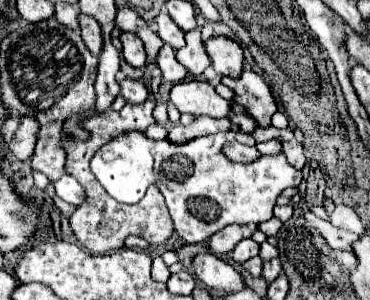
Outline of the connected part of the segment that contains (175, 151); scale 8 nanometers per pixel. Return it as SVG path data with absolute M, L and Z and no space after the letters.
M139 131L121 133L121 137L115 137L95 153L91 159L91 171L111 197L127 205L141 201L147 187L157 185L165 197L179 237L185 243L203 243L227 225L259 225L269 221L281 191L287 187L297 187L303 177L299 169L289 165L283 151L277 155L261 155L249 165L233 163L221 151L229 141L255 145L251 135L237 131L195 137L181 145L167 139L153 141Z

